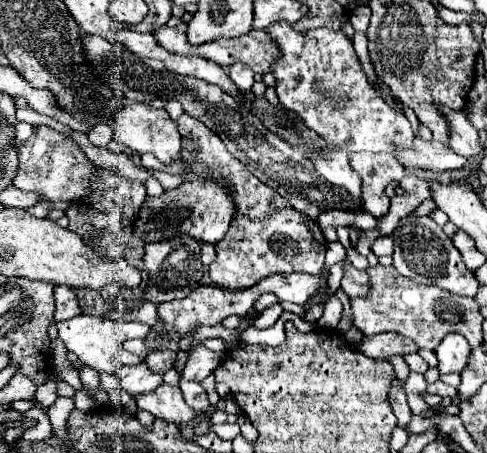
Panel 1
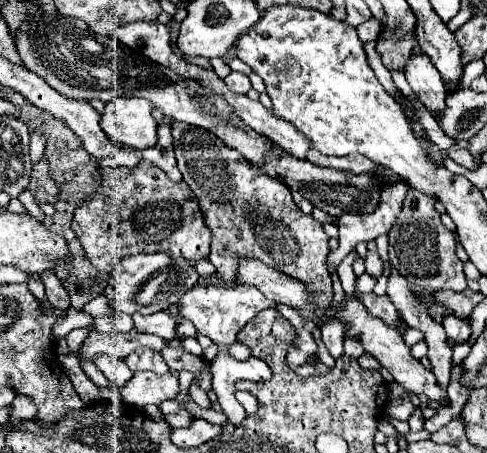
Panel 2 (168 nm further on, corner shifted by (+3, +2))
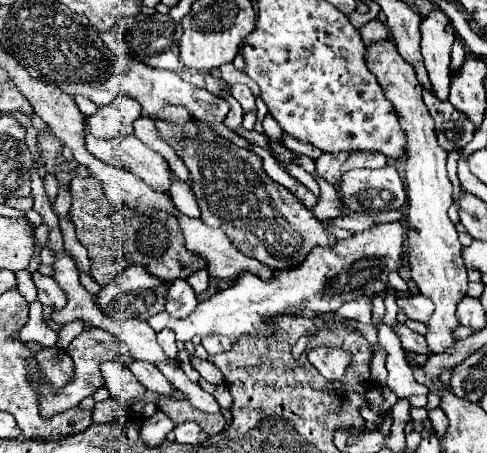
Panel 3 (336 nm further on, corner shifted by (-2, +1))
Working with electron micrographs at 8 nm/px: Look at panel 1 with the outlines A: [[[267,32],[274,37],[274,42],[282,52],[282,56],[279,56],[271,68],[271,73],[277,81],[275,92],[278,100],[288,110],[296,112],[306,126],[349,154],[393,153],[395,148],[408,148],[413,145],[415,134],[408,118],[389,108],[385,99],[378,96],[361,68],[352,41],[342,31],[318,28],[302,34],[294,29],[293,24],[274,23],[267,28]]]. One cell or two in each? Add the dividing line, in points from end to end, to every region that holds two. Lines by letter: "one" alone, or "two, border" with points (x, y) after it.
A: one

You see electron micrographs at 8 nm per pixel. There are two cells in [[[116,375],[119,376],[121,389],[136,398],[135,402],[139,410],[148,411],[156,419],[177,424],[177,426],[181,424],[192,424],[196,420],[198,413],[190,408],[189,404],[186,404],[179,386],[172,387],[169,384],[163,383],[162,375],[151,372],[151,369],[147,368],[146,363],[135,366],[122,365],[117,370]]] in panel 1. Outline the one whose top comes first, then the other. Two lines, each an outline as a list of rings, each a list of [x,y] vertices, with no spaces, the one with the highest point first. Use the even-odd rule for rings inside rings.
[[[146,363],[135,366],[122,365],[116,375],[119,376],[121,389],[135,398],[149,395],[149,392],[154,392],[163,384],[162,375],[151,372]]]
[[[163,383],[154,392],[149,392],[149,395],[138,396],[135,402],[139,410],[148,411],[156,419],[177,426],[192,424],[198,416],[198,413],[184,401],[179,386],[172,387]]]

